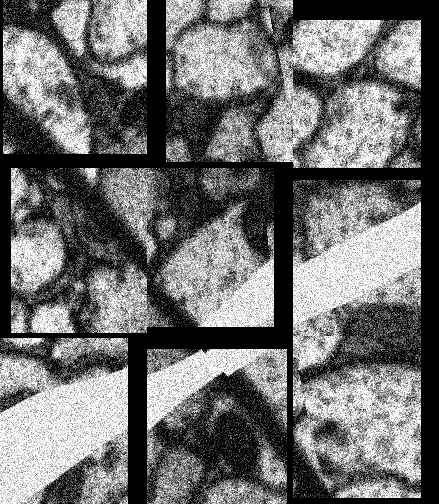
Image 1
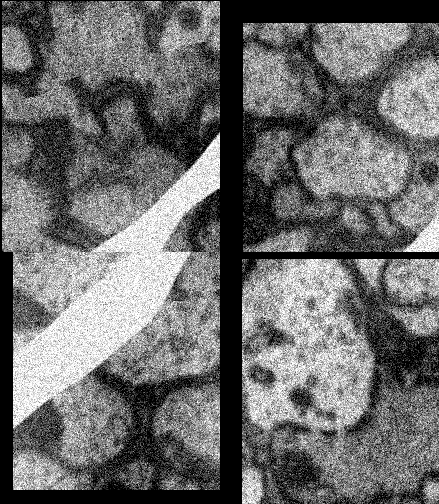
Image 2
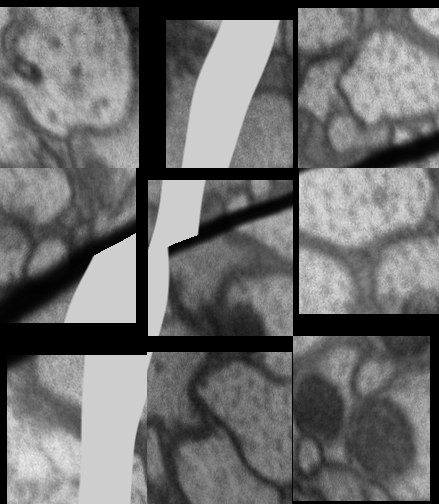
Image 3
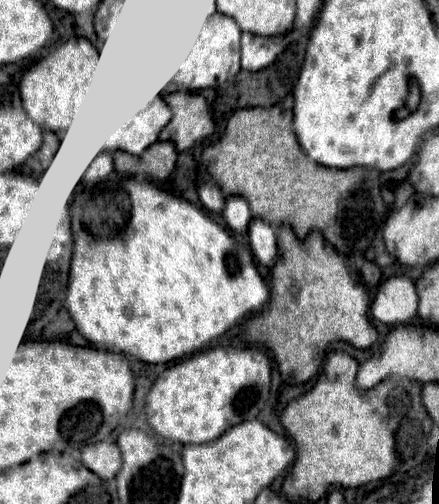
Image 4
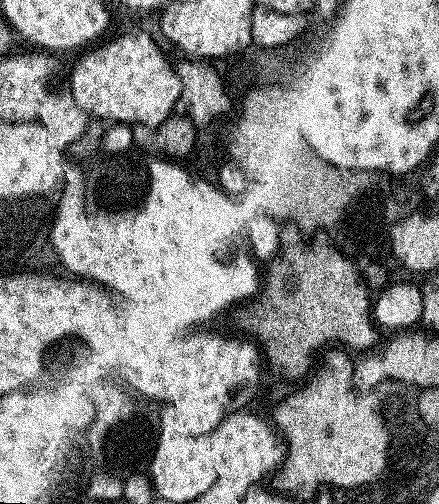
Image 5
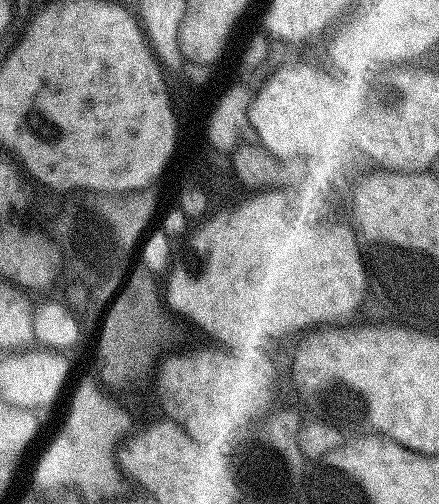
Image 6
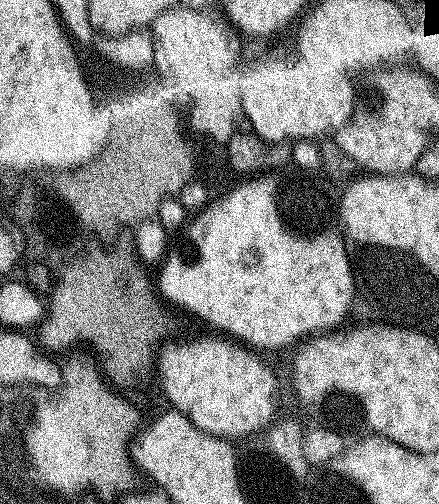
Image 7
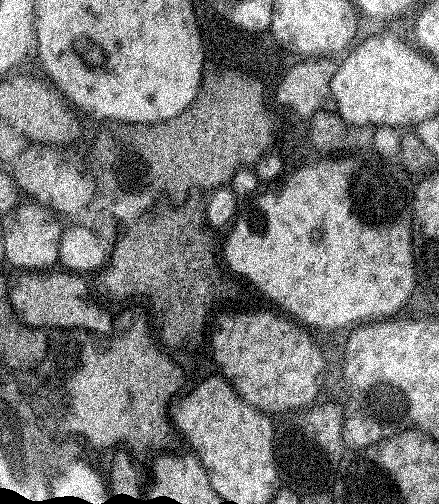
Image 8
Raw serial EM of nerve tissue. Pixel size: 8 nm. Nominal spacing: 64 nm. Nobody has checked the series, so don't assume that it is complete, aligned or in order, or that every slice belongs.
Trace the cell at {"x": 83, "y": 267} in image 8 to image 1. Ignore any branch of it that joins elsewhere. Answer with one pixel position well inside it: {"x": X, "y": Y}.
{"x": 54, "y": 325}

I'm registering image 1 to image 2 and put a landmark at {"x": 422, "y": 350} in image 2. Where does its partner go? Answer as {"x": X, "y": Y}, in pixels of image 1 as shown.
{"x": 139, "y": 104}

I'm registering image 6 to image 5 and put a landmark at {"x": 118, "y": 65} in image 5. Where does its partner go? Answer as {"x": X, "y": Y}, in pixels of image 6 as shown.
{"x": 317, "y": 96}

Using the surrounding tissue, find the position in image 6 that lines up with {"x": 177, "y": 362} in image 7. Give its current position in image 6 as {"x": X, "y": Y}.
{"x": 179, "y": 376}

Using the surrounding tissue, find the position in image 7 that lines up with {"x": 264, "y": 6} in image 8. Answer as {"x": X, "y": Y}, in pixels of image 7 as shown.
{"x": 146, "y": 46}

